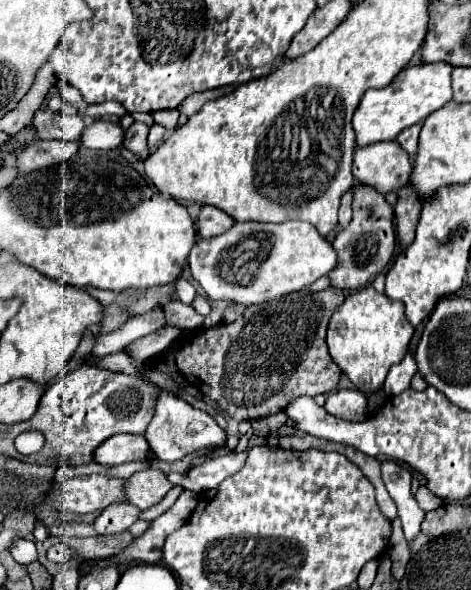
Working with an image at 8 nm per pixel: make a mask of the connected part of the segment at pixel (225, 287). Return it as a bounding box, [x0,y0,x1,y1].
[188,221,336,305]

